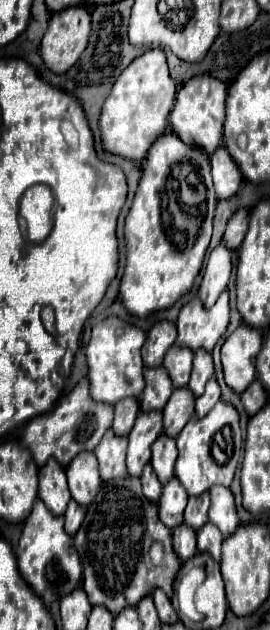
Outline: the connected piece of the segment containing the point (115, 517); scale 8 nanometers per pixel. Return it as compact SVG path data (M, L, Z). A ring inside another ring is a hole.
M126 476L104 484L96 500L88 506L82 528L72 538L84 566L82 588L94 606L104 606L112 614L118 614L126 606L138 606L156 588L172 596L180 560L172 550L170 528L158 518L158 506L142 494L140 478ZM154 542L164 546L164 558L158 566L148 556Z

